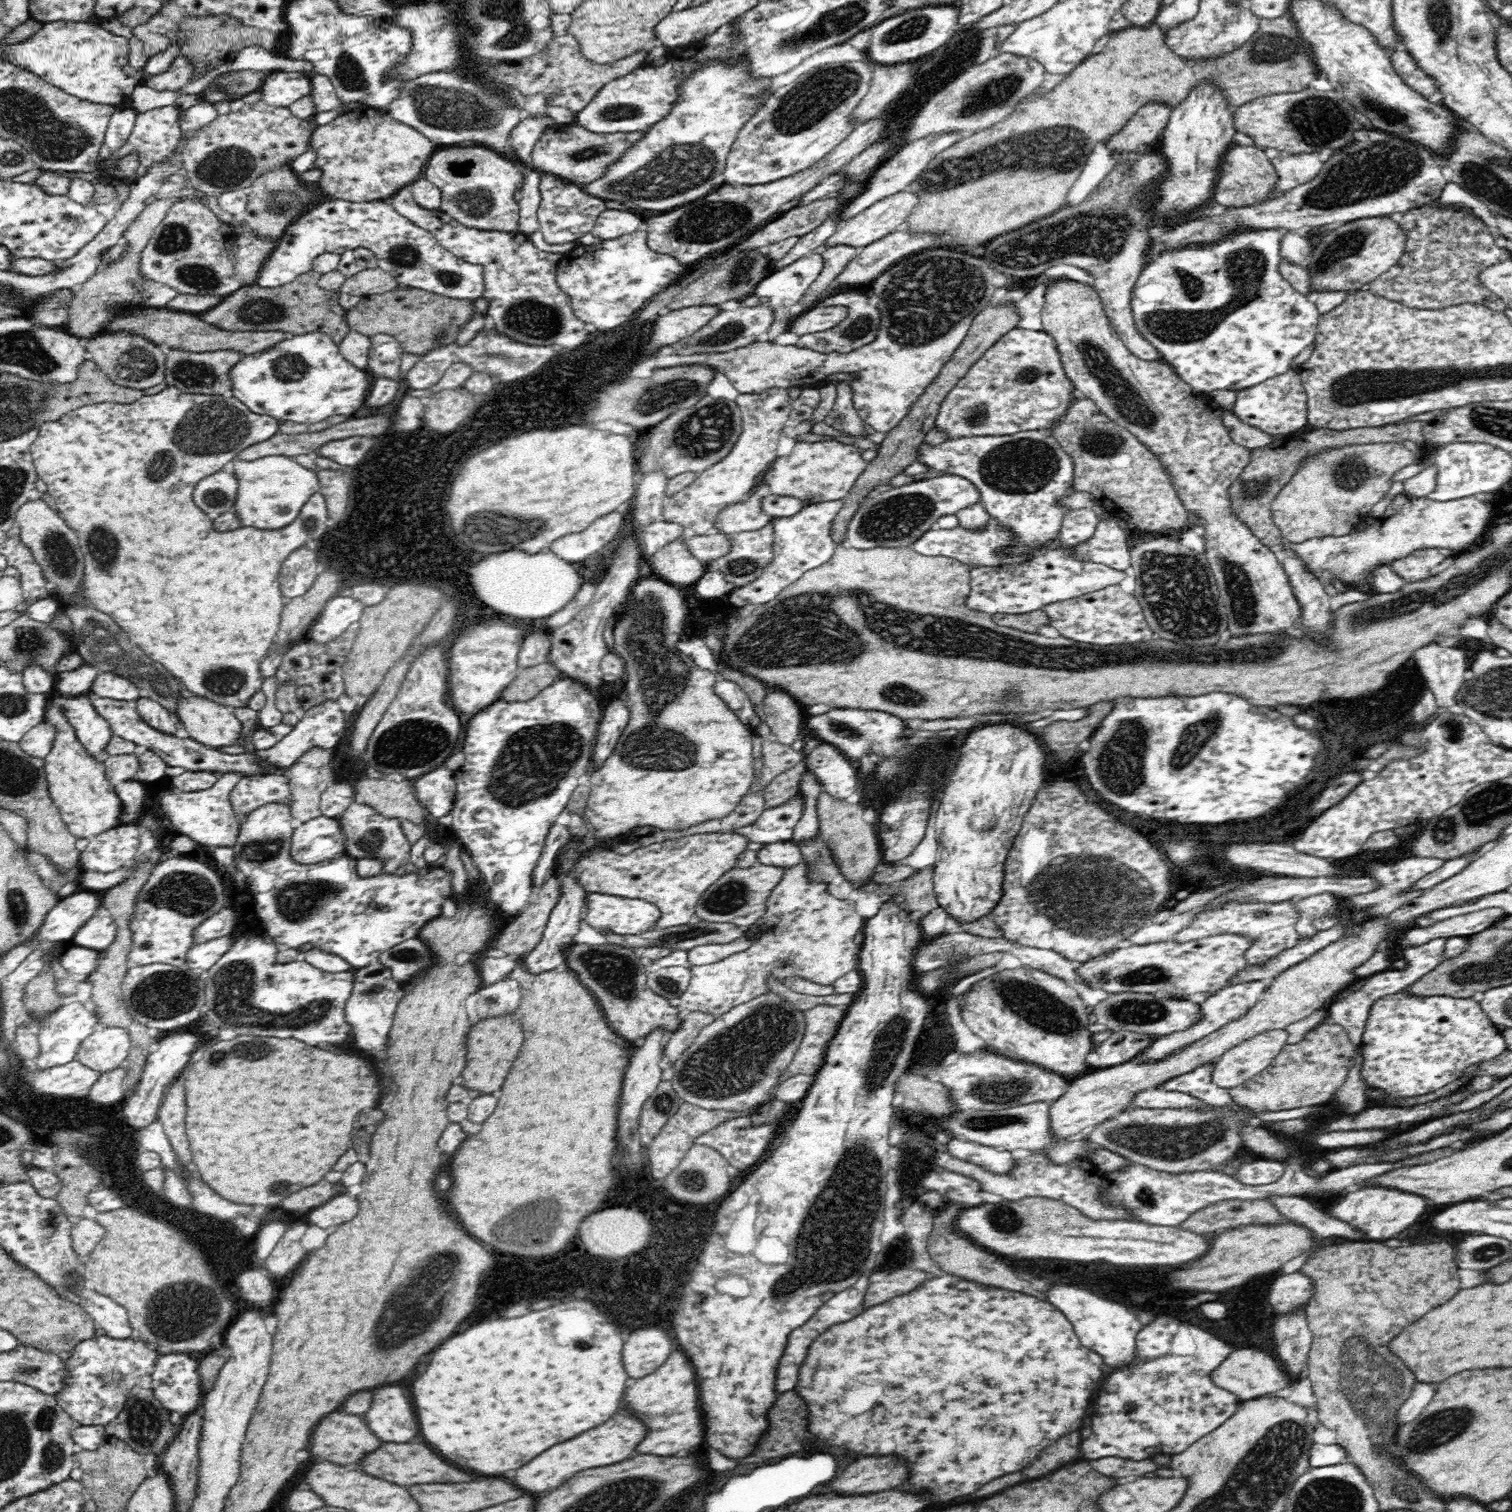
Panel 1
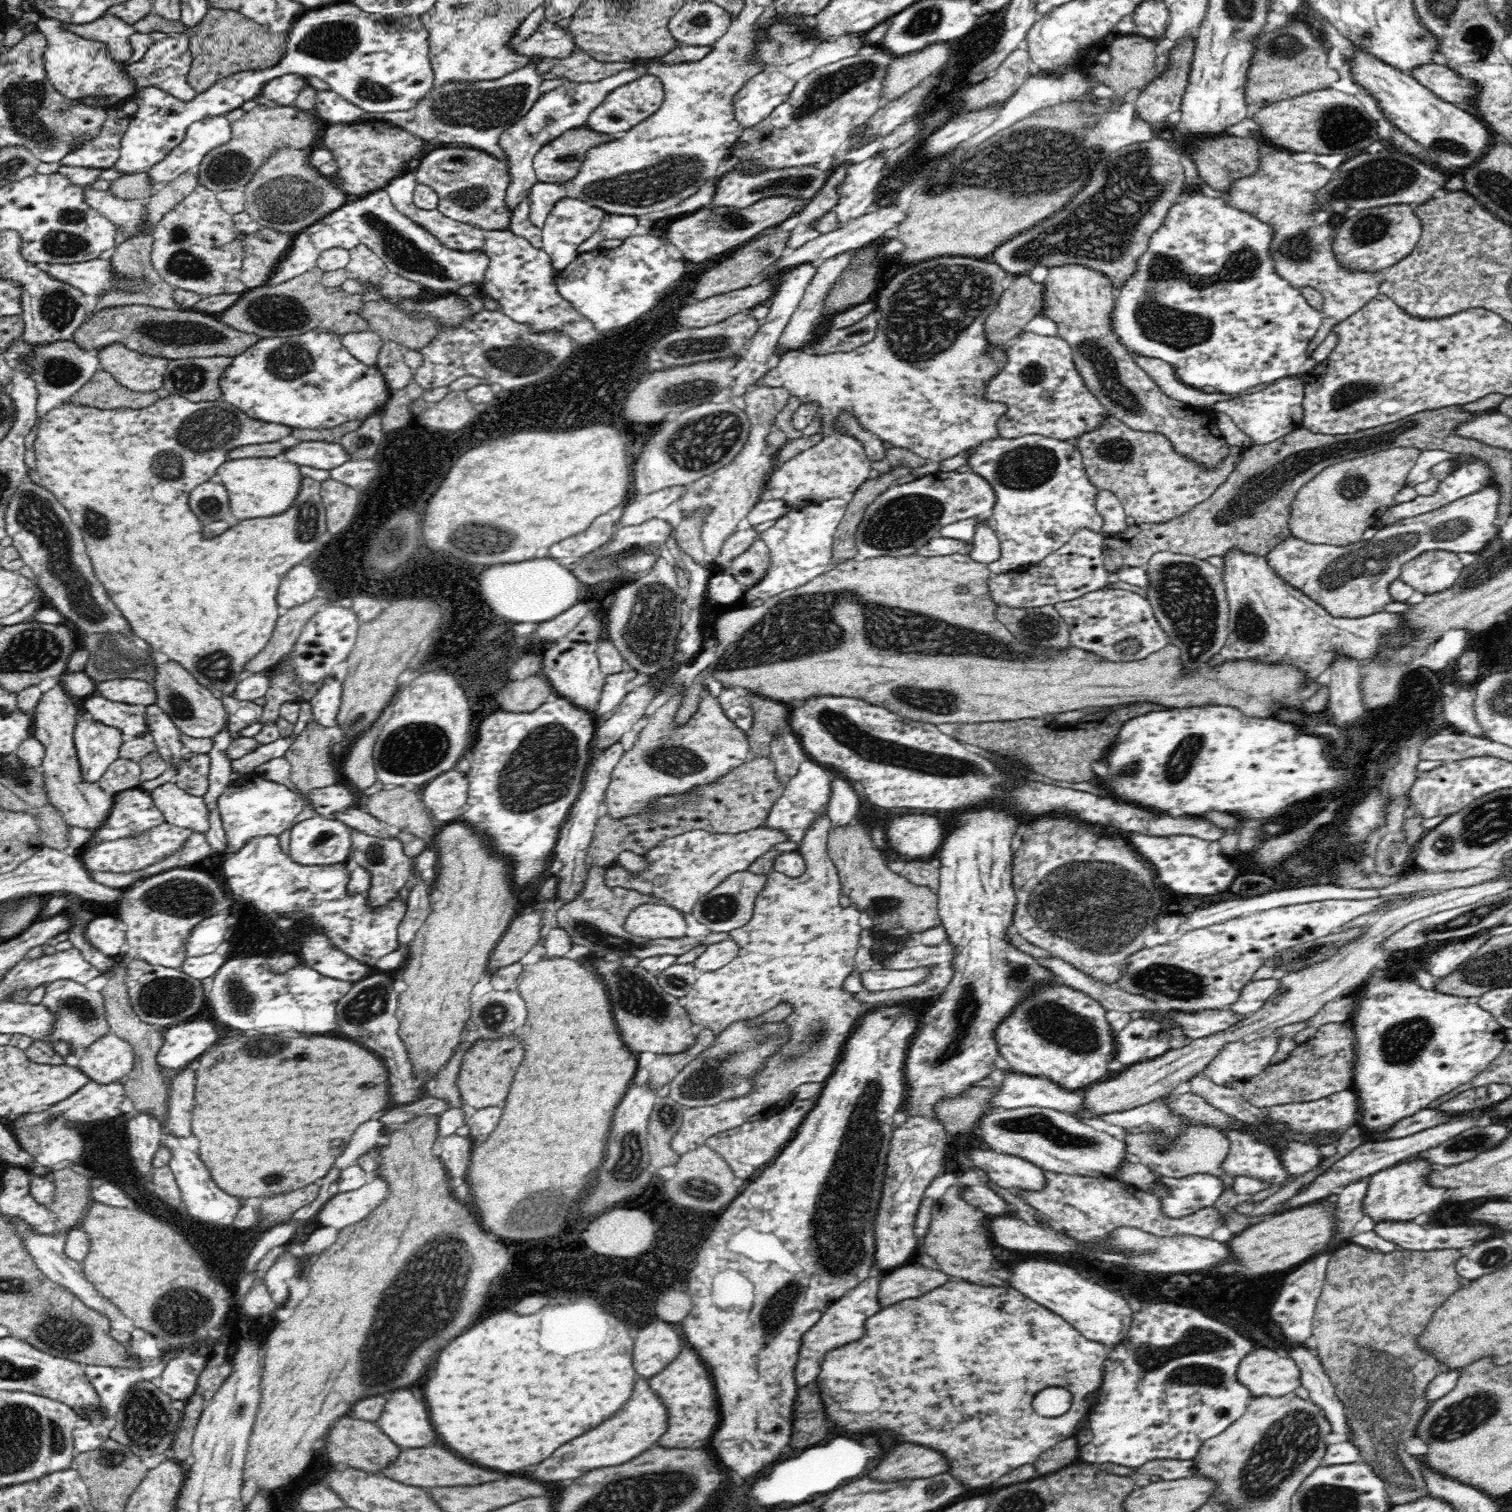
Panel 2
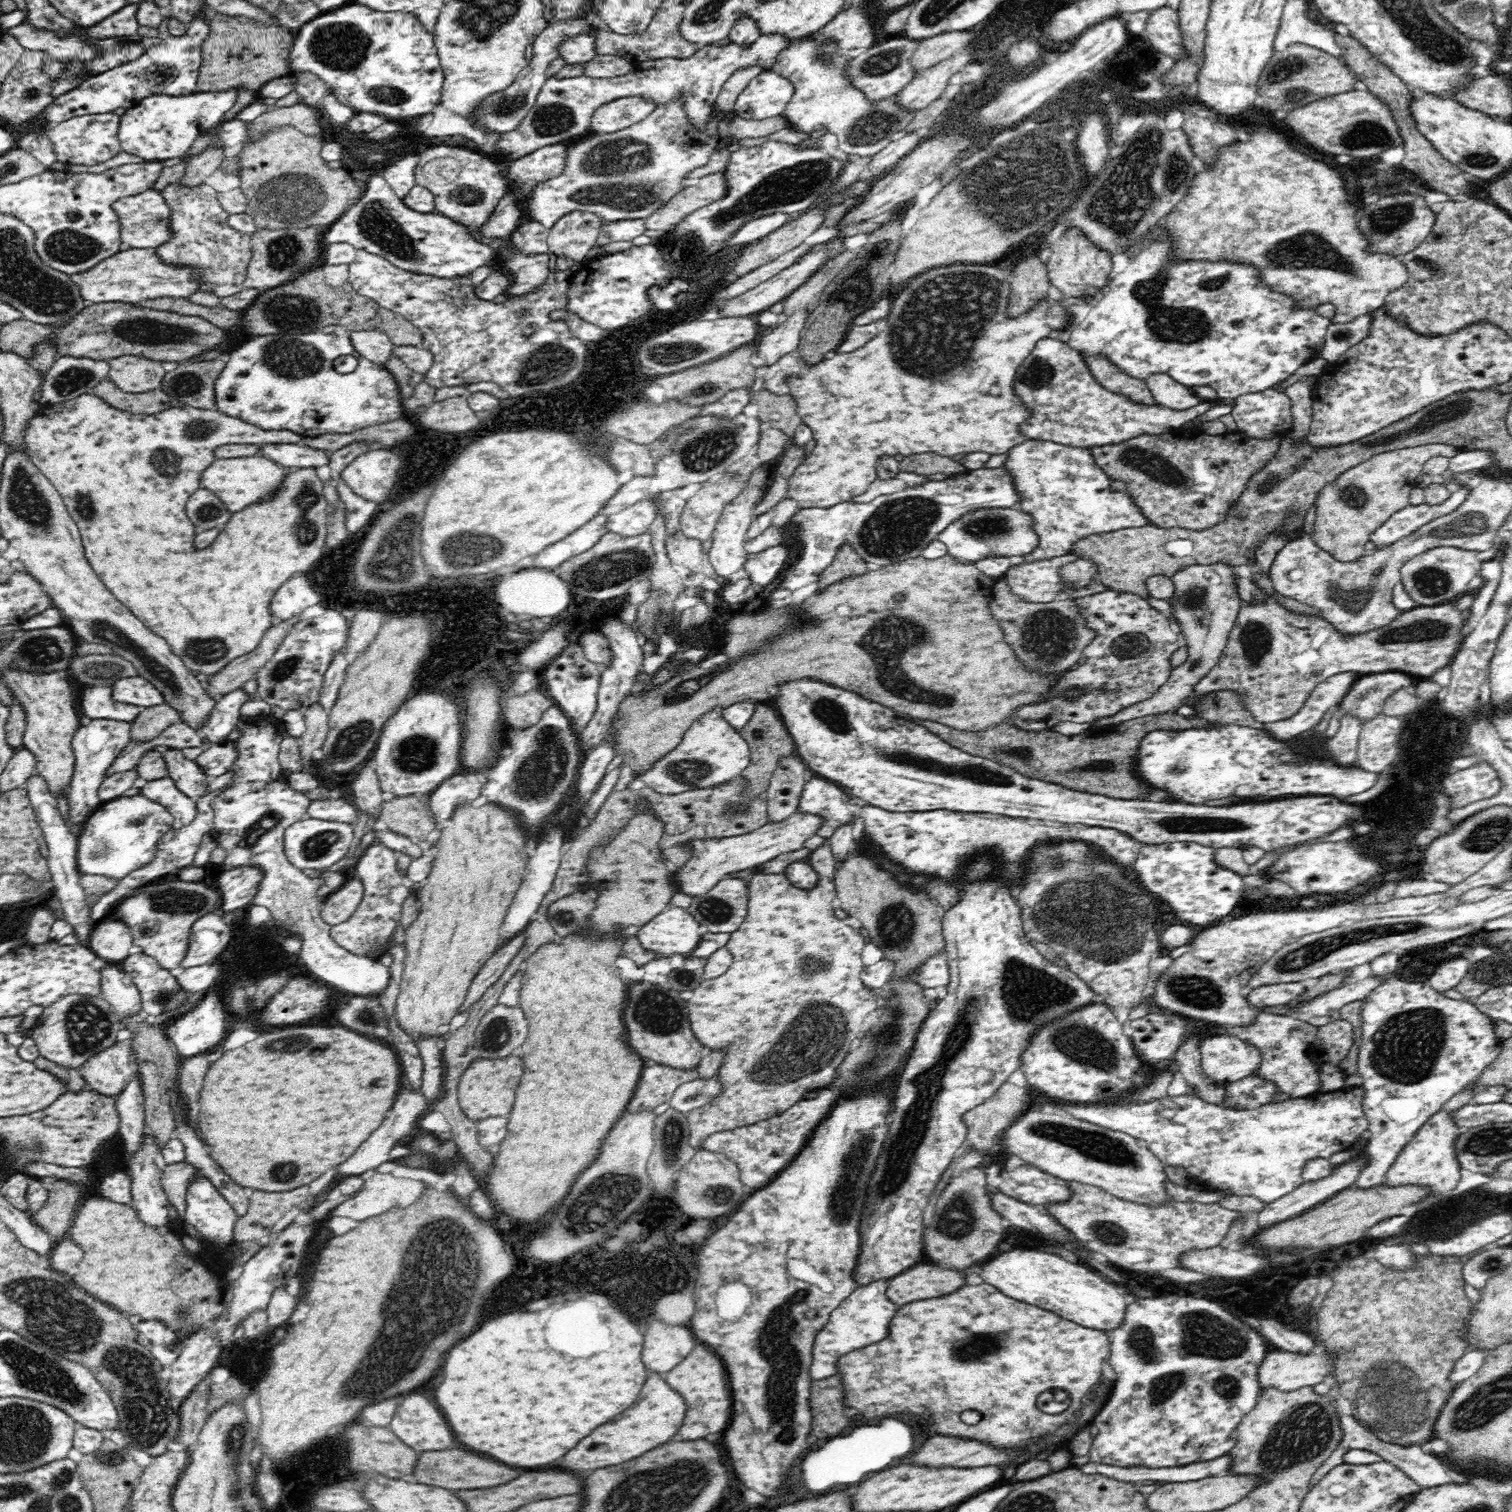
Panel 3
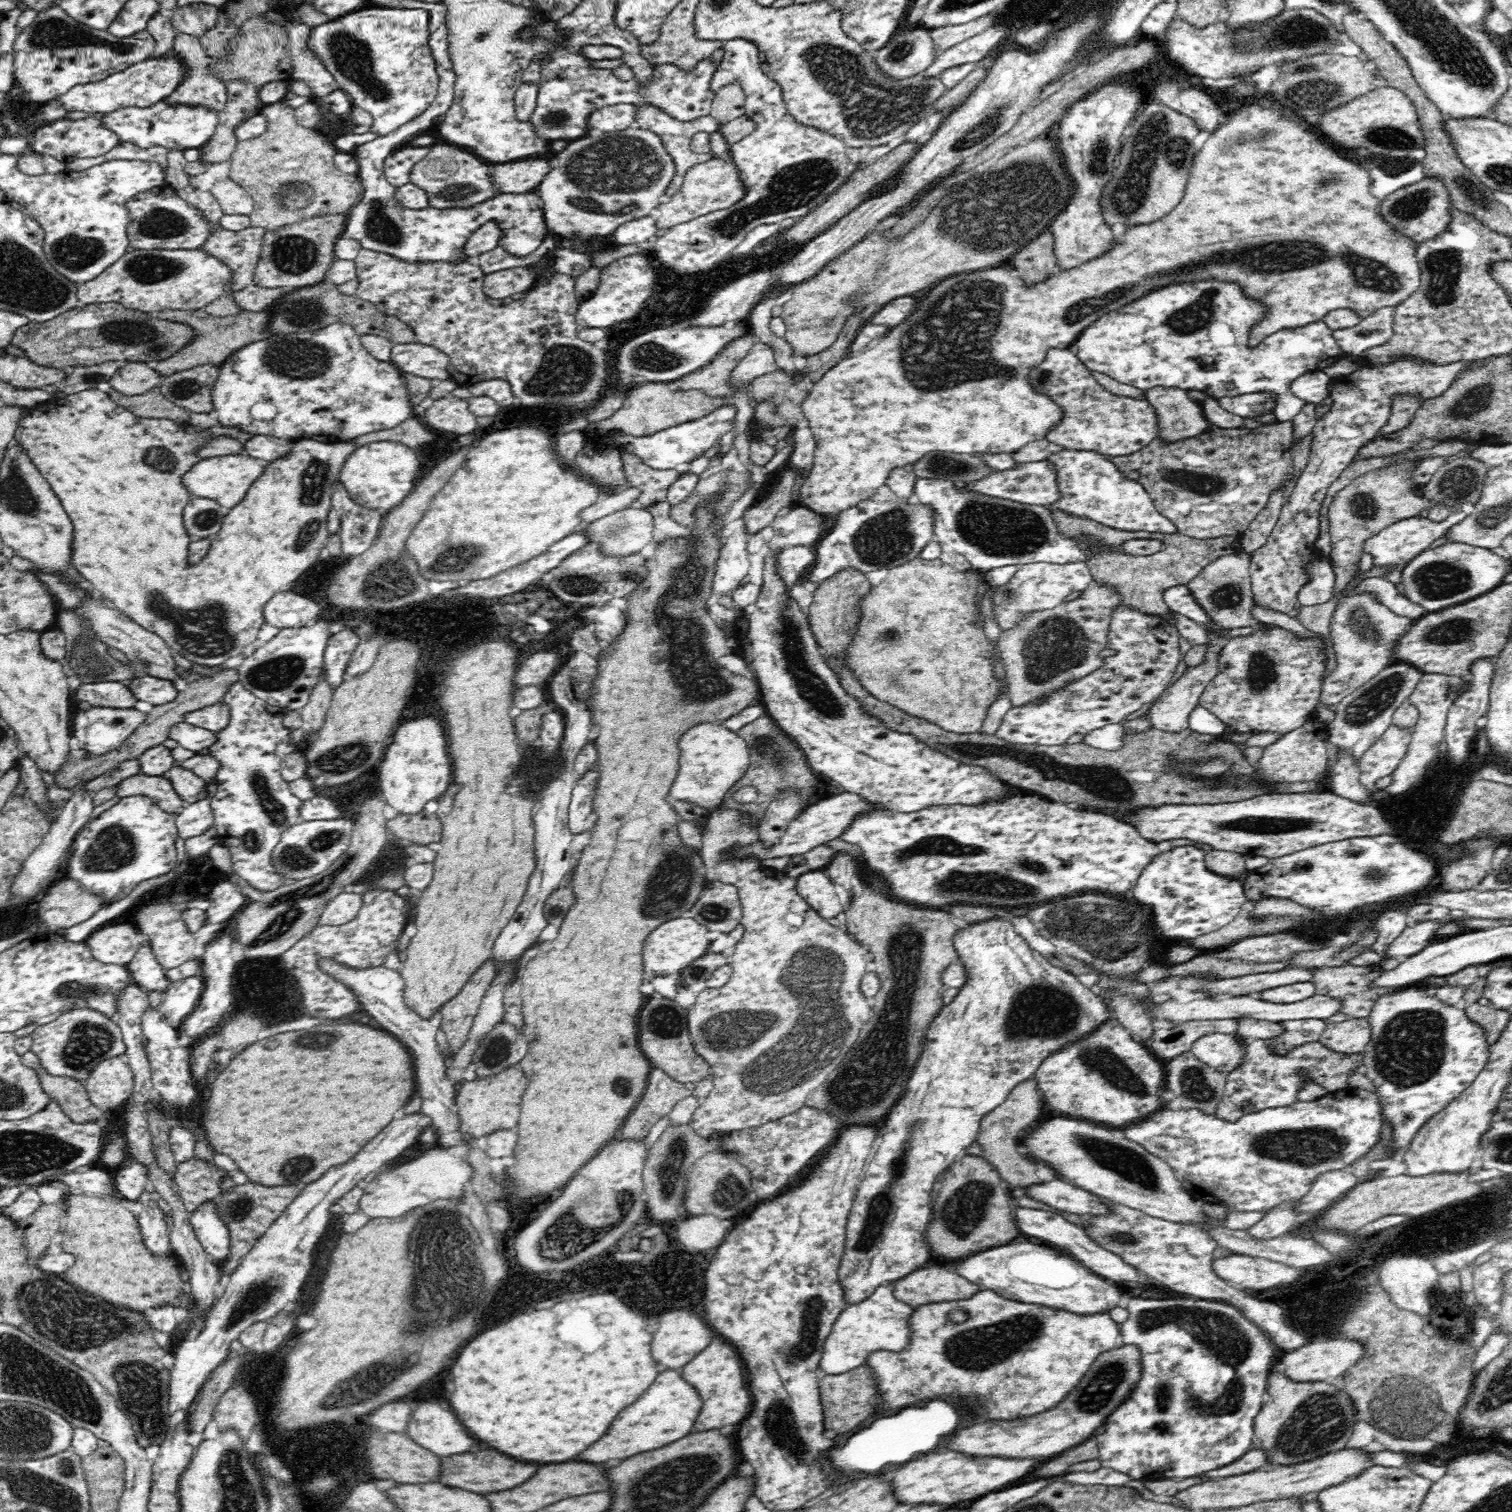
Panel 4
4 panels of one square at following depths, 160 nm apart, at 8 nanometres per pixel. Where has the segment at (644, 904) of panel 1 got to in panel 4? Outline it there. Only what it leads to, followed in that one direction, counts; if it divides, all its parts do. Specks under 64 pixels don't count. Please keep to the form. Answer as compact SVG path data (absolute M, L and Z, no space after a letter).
M675 918L662 924L648 935L648 940L644 944L643 966L648 973L648 982L654 978L662 978L662 976L672 976L672 974L681 975L682 972L706 955L710 951L712 942L708 940L706 934L708 929L703 924L698 924L696 920L691 918Z

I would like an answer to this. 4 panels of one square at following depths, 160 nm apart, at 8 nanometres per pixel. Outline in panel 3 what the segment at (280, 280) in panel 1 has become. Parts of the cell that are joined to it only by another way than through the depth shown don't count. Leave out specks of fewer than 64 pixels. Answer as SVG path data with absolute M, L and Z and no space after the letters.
M376 170L365 183L365 189L360 200L348 208L336 222L329 225L329 229L323 234L323 244L327 246L345 242L351 244L354 248L364 249L366 252L383 256L384 259L396 265L396 267L416 274L456 278L471 274L476 268L487 266L492 260L496 259L494 248L477 241L471 232L472 228L464 226L440 212L416 212L408 208L404 201L396 196L396 193L390 188L383 177L383 173Z

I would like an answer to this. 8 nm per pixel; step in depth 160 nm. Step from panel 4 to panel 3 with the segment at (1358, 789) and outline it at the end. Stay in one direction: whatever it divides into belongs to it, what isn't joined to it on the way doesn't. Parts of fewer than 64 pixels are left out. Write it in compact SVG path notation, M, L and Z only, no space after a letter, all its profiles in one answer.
M1344 717L1341 720L1339 731L1330 740L1326 740L1328 752L1331 754L1332 759L1330 762L1342 767L1356 767L1358 758L1359 736L1362 730L1360 721L1354 717Z

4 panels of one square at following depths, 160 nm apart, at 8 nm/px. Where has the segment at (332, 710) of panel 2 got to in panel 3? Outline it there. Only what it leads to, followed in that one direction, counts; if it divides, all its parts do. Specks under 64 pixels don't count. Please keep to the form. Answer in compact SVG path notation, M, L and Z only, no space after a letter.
M345 649L334 652L320 688L319 703L328 710L334 706L340 687L344 684L347 668L350 666L344 652Z

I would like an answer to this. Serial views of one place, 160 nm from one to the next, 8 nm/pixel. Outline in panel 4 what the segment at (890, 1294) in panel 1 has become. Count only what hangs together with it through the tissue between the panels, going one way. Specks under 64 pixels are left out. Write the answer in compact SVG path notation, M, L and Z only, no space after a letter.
M924 1266L892 1282L898 1300L911 1306L972 1298L980 1288L944 1268Z

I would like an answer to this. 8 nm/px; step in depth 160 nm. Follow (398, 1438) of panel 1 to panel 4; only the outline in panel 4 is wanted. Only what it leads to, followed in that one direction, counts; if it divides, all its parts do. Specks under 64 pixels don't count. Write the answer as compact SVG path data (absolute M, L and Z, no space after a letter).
M420 1402L408 1424L408 1434L420 1446L438 1456L474 1452L478 1442L468 1436L454 1412L444 1410L436 1402Z

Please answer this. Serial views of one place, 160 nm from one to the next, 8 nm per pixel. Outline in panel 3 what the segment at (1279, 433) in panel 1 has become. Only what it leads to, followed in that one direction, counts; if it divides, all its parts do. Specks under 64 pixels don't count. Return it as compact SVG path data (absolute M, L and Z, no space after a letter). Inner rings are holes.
M1051 337L1039 340L1031 355L1018 367L1015 393L1031 410L1031 415L1021 428L1024 436L1088 450L1102 445L1120 444L1137 436L1166 434L1188 421L1200 418L1216 402L1203 400L1185 411L1158 404L1140 404L1130 400L1129 396L1104 388L1075 348ZM1268 389L1264 392L1243 394L1233 399L1231 415L1236 422L1236 430L1241 430L1254 438L1270 438L1278 432L1284 434L1292 426L1291 406L1292 401L1285 391Z

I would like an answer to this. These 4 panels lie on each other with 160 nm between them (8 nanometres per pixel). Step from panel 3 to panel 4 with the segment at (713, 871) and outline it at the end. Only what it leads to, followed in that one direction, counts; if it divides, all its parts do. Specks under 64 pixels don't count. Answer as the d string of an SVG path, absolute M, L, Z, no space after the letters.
M832 792L830 796L826 796L821 801L813 805L806 805L801 813L790 822L784 836L778 841L778 844L775 844L775 847L771 849L766 849L760 841L755 842L755 845L750 845L749 847L742 847L741 849L735 850L735 856L754 856L758 860L764 860L768 858L776 858L778 856L796 856L799 854L804 854L812 848L816 848L816 846L824 845L831 840L839 839L844 831L847 831L847 828L853 823L854 819L857 819L861 814L869 813L872 811L877 811L878 809L887 809L883 808L879 804L872 804L871 802L867 802L864 800L859 794L854 794L852 792L845 792L845 793L836 793Z

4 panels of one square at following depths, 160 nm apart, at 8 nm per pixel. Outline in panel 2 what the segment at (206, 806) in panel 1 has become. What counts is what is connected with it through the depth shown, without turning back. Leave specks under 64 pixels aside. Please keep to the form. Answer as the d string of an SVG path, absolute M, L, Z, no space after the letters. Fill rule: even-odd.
M218 694L227 712L228 728L230 729L232 739L238 739L238 730L250 726L255 722L262 722L263 706L254 703L254 701L238 701L232 696ZM165 783L151 793L154 804L166 815L165 822L182 828L193 828L200 833L208 830L208 809L202 797L196 797Z

